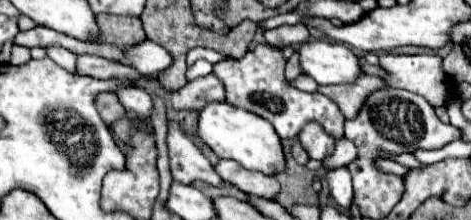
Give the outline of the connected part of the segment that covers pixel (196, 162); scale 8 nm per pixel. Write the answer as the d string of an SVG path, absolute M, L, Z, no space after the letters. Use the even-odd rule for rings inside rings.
M178 124L168 126L168 152L174 180L182 184L190 184L194 180L204 180L212 186L224 184L210 160L194 146L194 142L178 128Z

